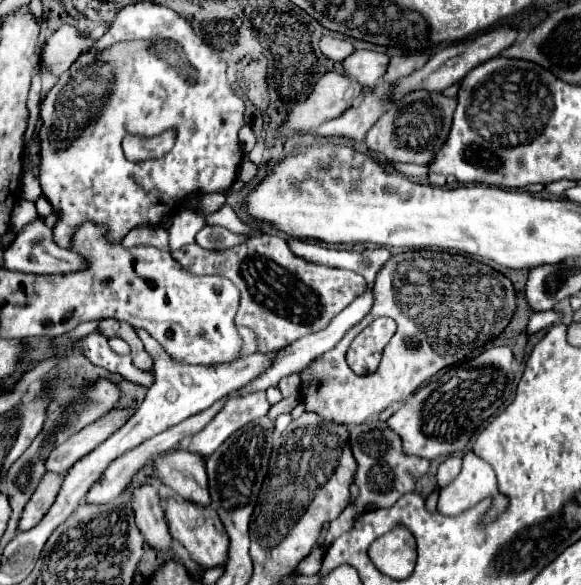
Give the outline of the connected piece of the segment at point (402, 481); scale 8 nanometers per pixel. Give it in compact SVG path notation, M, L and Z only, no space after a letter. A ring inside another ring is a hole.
M369 421L369 423L349 427L349 445L359 465L357 477L355 477L359 495L355 501L351 501L345 507L345 511L335 521L331 521L327 537L325 537L325 547L329 547L341 533L349 531L355 519L367 509L367 505L375 505L375 507L393 505L401 495L411 493L417 485L417 479L429 471L429 461L417 455L407 455L403 451L401 437L383 421Z

